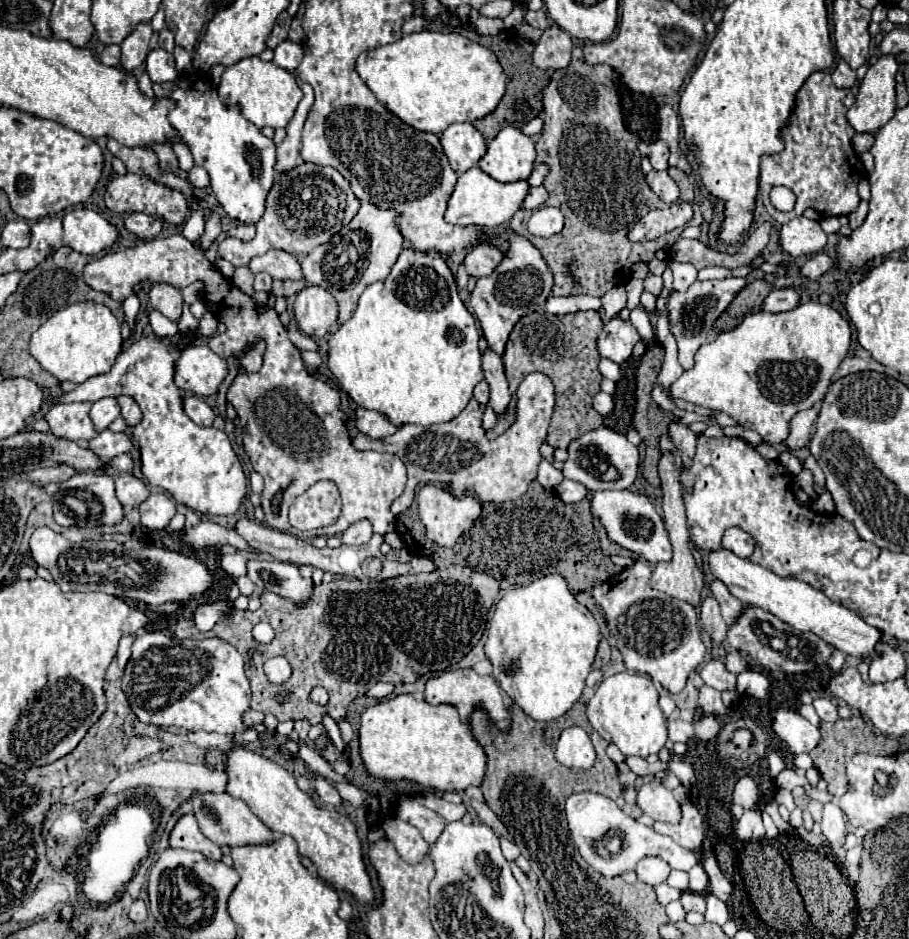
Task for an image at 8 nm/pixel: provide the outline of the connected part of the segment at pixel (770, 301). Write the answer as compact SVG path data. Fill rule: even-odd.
M774 289L762 305L762 311L766 313L782 313L782 311L790 311L798 305L800 295L794 289Z

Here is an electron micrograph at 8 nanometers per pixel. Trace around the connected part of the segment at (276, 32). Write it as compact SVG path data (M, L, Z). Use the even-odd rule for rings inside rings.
M284 11L284 13L280 13L278 23L276 23L276 27L272 29L272 33L270 33L268 41L266 41L266 45L268 45L270 49L274 49L278 43L282 43L282 41L286 41L286 39L288 39L290 23L292 23L292 17L290 17L286 11Z

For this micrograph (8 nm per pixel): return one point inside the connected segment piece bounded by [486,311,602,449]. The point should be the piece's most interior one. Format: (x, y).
(564, 348)

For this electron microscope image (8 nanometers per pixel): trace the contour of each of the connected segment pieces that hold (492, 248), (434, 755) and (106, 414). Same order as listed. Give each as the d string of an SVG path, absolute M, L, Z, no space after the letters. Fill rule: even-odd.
M478 243L470 249L470 253L464 259L466 271L472 277L488 277L488 273L492 273L496 269L496 265L502 261L502 251L496 245L488 245L488 243Z
M396 695L394 699L384 699L382 703L376 703L376 705L368 707L362 713L362 717L360 717L360 755L362 755L362 761L364 761L364 765L366 765L366 769L368 769L368 773L372 777L378 777L378 779L394 779L394 781L408 779L408 781L416 781L416 783L420 783L424 787L440 789L440 791L456 791L456 793L460 793L460 791L464 791L470 785L480 785L482 783L482 777L484 777L484 771L486 771L486 755L480 749L480 745L476 743L476 739L472 737L470 725L464 725L460 721L456 709L452 709L452 705L438 705L438 707L428 705L424 699L420 699L416 695Z
M106 397L106 399L100 399L92 405L92 411L90 411L90 419L94 423L94 429L96 431L104 431L108 429L108 425L120 415L120 407L116 403L114 397Z

